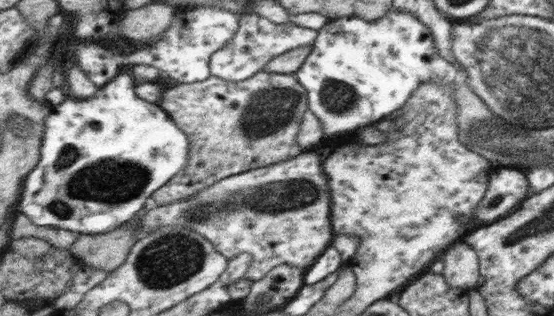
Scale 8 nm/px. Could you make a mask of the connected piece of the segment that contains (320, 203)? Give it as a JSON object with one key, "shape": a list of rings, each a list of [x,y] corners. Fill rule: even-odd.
{"shape":[[[306,151],[297,154],[294,158],[288,159],[288,161],[276,163],[275,165],[267,167],[260,167],[256,170],[251,170],[238,175],[231,175],[230,177],[221,179],[211,187],[198,192],[198,194],[195,194],[194,196],[190,196],[188,200],[168,206],[157,206],[153,204],[152,208],[150,208],[150,210],[141,217],[136,237],[138,241],[139,239],[150,235],[151,231],[156,231],[166,226],[187,227],[192,231],[197,231],[200,235],[203,235],[208,241],[210,241],[210,243],[213,243],[229,261],[236,255],[239,255],[239,253],[250,253],[254,261],[252,261],[251,269],[248,271],[246,277],[256,281],[266,277],[277,266],[283,266],[284,264],[302,269],[307,269],[309,266],[313,266],[315,260],[320,258],[320,255],[323,255],[323,251],[326,250],[326,247],[328,247],[328,245],[330,245],[330,241],[332,241],[333,225],[333,223],[330,223],[330,193],[328,193],[326,177],[324,177],[324,173],[322,173],[322,159],[320,159],[320,155],[318,155],[318,153],[308,153],[308,151]]]}

